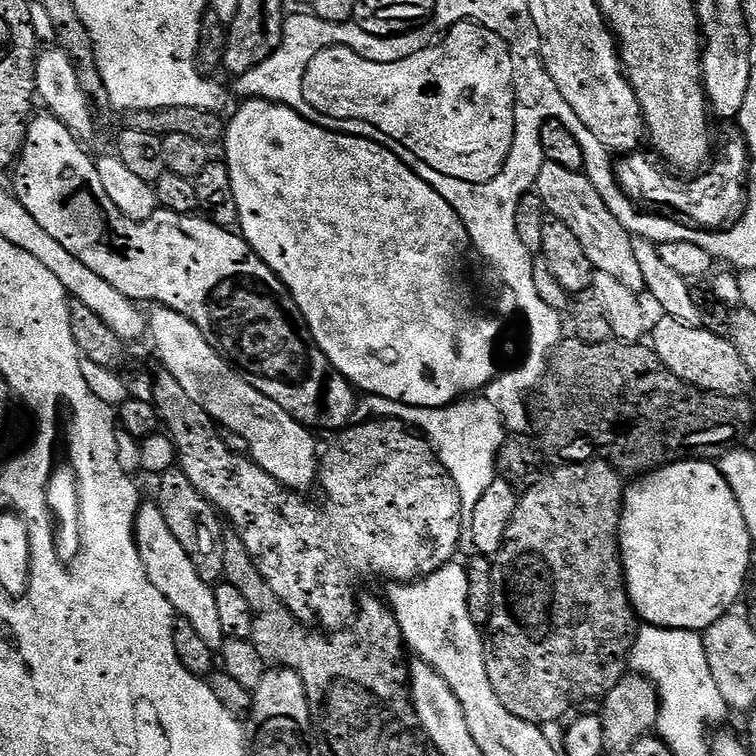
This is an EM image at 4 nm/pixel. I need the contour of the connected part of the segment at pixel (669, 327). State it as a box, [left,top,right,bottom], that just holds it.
[650,315,754,397]

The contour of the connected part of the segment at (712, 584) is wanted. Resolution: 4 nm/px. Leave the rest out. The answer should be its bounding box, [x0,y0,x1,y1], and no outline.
[620,460,754,633]

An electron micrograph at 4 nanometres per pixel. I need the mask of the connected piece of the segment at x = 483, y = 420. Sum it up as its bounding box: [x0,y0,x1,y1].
[355,394,506,549]

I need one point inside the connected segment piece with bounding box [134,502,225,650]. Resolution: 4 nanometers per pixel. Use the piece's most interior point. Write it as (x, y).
(167, 565)

